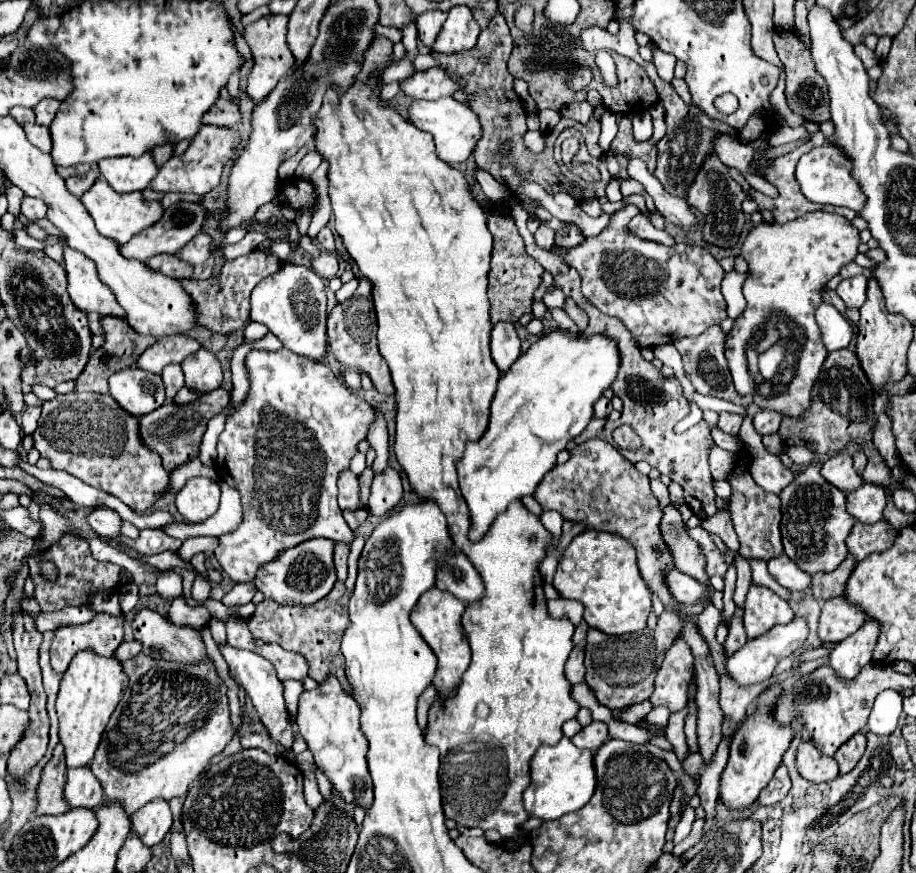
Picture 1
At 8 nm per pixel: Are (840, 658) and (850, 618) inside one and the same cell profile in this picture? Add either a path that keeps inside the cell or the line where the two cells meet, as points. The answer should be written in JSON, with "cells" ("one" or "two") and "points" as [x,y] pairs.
{"cells":"two","points":[[837,643],[842,642],[842,640],[857,632],[858,628],[870,618]]}

